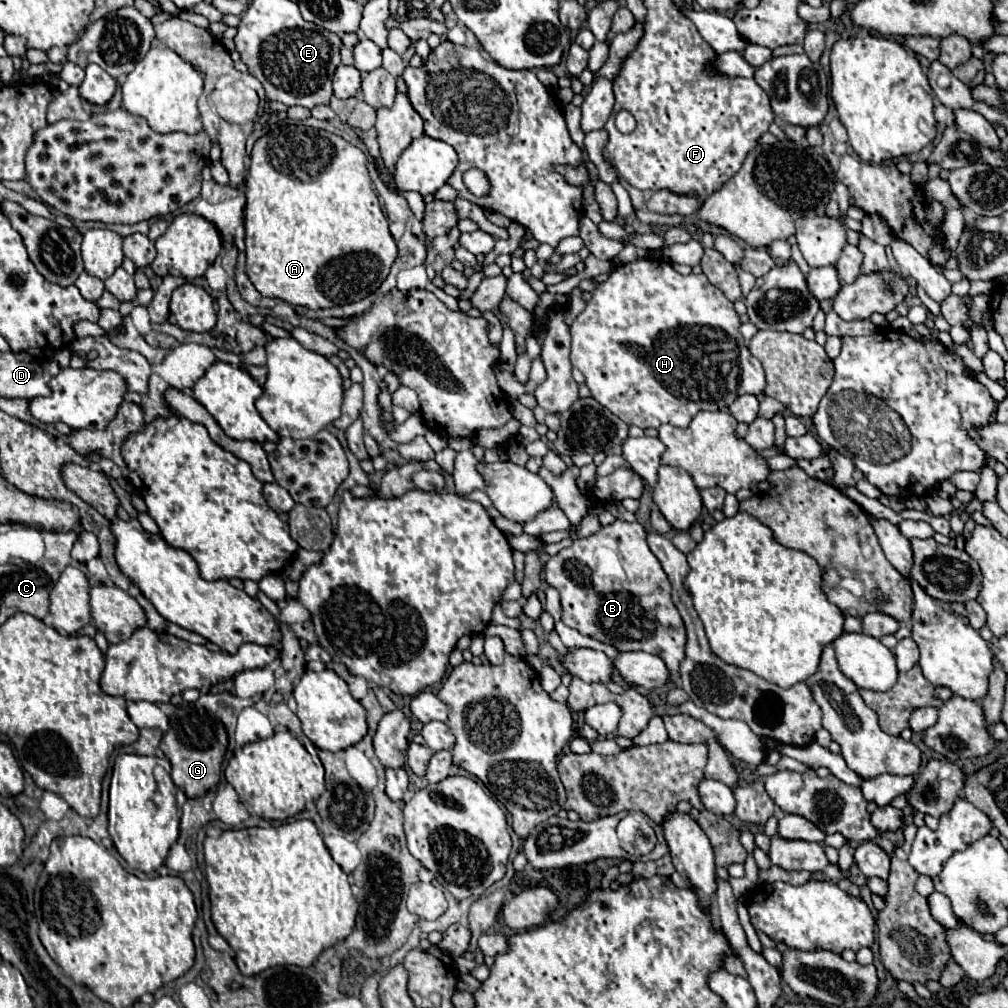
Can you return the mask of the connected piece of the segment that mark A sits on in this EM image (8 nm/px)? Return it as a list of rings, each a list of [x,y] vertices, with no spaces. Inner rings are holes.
[[[278,124],[256,140],[246,176],[246,274],[268,298],[322,310],[366,298],[384,282],[398,256],[360,148],[326,130]]]

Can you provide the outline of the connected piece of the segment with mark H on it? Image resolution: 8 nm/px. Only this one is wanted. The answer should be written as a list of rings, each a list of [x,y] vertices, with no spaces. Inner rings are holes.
[[[660,258],[616,266],[608,280],[594,288],[590,302],[576,316],[570,334],[572,366],[584,374],[592,398],[626,424],[640,426],[642,430],[658,428],[660,424],[688,428],[698,412],[724,412],[738,396],[760,396],[766,386],[762,364],[750,354],[740,336],[740,320],[734,304],[704,274],[682,276],[670,262]]]

